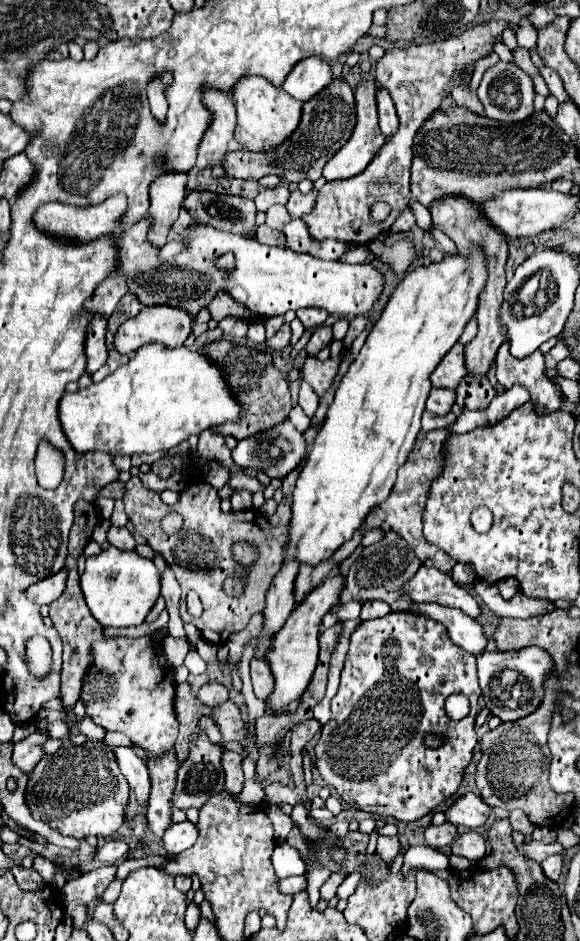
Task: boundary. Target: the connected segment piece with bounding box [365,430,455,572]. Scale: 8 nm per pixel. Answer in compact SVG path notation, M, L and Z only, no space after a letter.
M431 430L431 432L419 434L415 440L415 448L411 450L407 462L401 466L401 470L397 474L397 482L393 486L393 492L389 494L389 498L385 502L381 502L377 508L373 508L373 512L369 512L369 516L365 520L365 530L379 528L383 522L387 522L397 534L401 534L407 540L411 550L419 556L419 560L425 566L439 568L441 572L451 572L451 568L455 566L455 560L423 538L421 516L423 516L423 508L425 508L425 500L429 494L431 480L441 472L441 446L449 436L451 436L449 430Z

